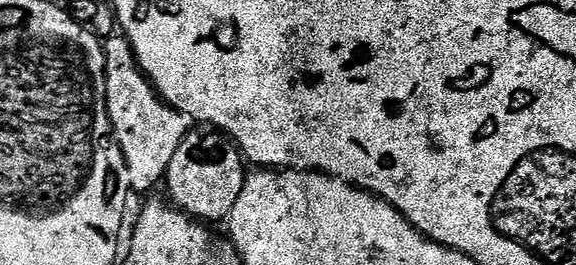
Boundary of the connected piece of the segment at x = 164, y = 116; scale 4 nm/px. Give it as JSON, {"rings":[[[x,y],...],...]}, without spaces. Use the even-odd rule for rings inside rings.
{"rings":[[[114,35],[104,38],[103,44],[105,47],[105,98],[111,127],[123,151],[123,159],[127,163],[130,190],[134,194],[145,193],[148,189],[162,184],[171,158],[175,156],[175,151],[179,151],[179,143],[183,143],[183,139],[191,131],[191,122],[178,109],[171,108],[153,88],[152,83],[145,78],[145,73],[138,67],[137,57],[133,54],[133,49],[125,36]]]}

